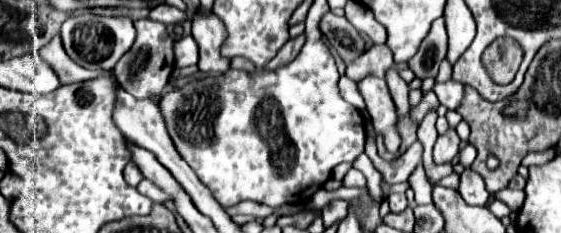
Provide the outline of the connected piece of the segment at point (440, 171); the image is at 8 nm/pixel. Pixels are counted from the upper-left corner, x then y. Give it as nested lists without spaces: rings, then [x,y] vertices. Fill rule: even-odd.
[[[423,147],[423,149],[425,149],[425,169],[429,171],[431,181],[439,181],[441,177],[445,177],[445,175],[449,175],[449,173],[453,171],[449,163],[445,163],[445,165],[435,165],[435,163],[433,163],[433,159],[431,159],[433,147]]]

